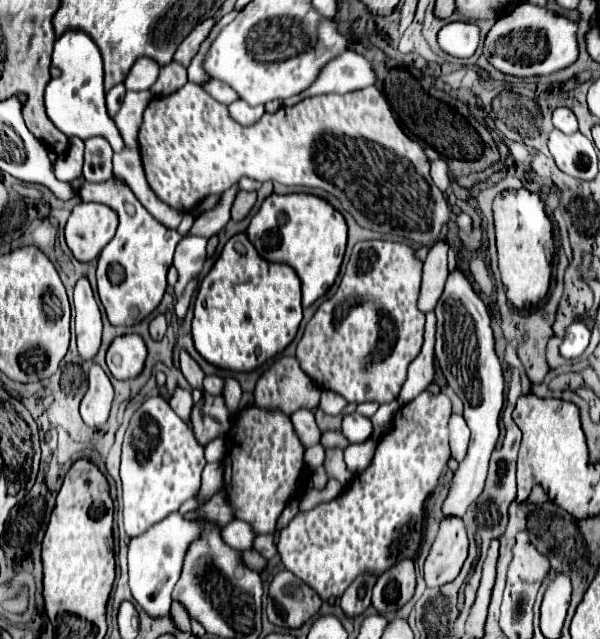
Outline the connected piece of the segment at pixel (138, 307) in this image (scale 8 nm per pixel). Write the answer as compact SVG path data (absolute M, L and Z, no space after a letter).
M119 181L83 183L83 201L97 201L113 207L119 215L115 237L105 245L97 259L97 293L105 307L111 325L135 325L151 315L166 292L167 273L172 266L173 251L177 245L177 231L159 223L133 195L133 191Z

